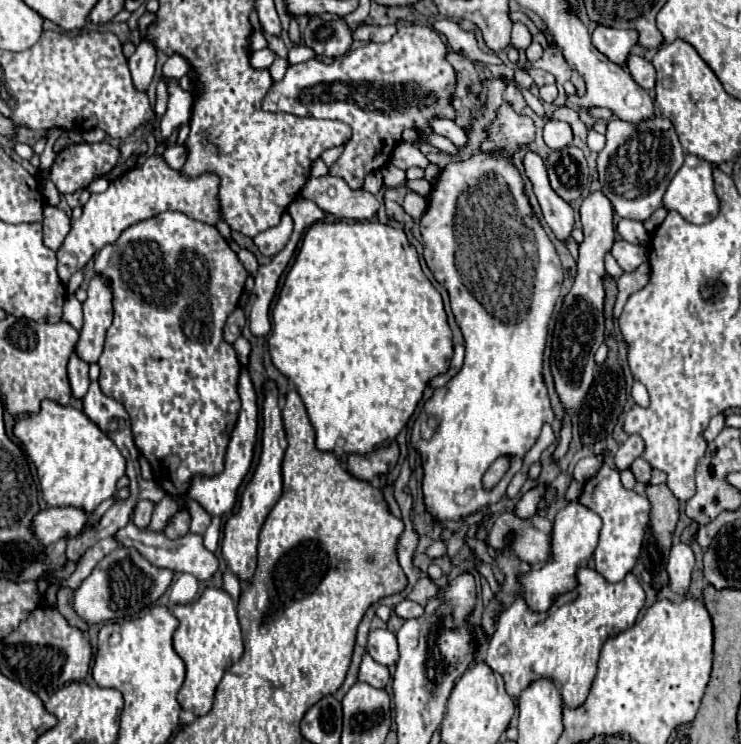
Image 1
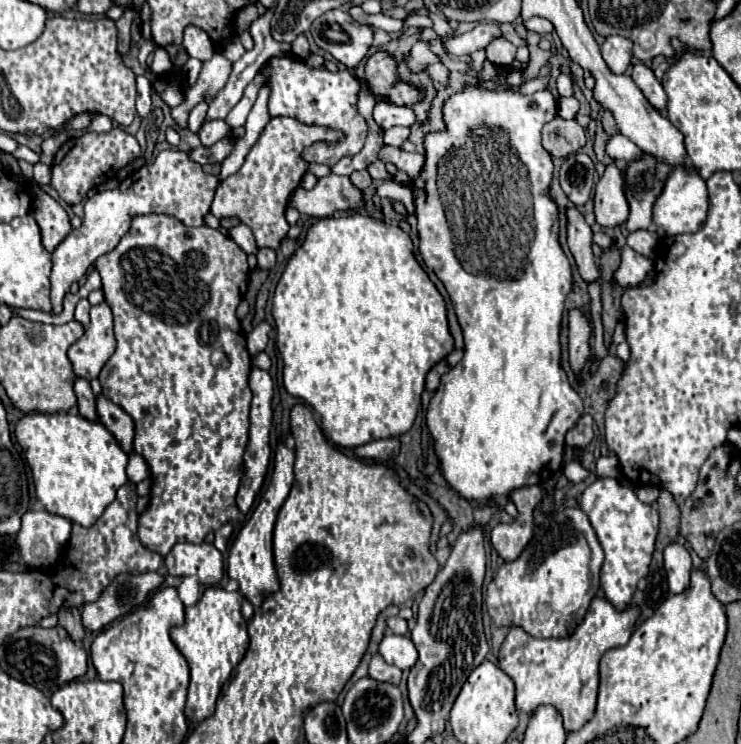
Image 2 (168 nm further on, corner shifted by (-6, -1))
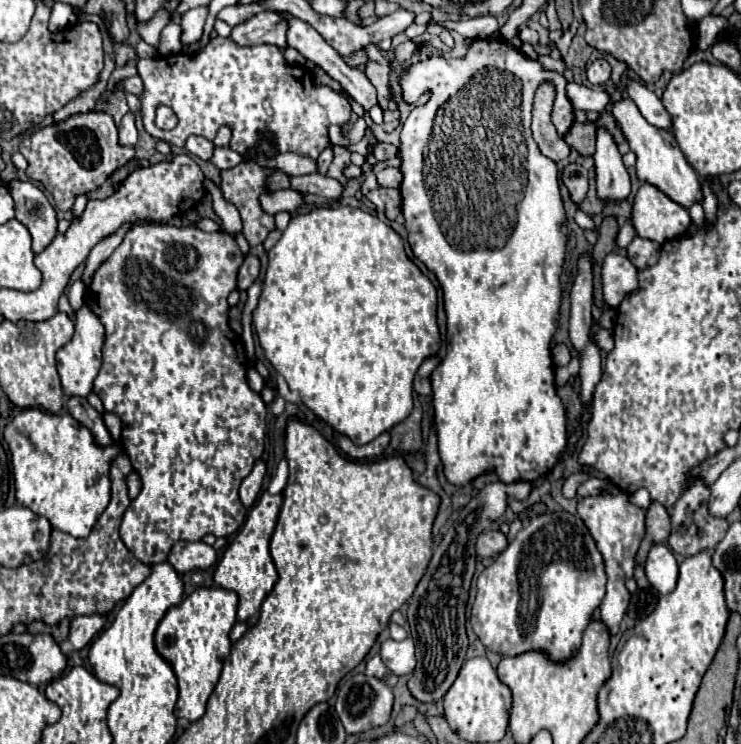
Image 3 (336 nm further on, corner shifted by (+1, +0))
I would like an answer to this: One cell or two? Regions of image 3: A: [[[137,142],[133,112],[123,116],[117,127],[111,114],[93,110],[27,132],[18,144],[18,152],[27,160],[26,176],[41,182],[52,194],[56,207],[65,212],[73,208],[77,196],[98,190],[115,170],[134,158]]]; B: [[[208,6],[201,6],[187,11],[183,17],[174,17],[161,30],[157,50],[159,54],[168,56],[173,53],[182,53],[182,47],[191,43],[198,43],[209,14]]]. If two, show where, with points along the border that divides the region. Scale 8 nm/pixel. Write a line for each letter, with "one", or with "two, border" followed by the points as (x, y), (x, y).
A: two, border (118, 127), (117, 142), (121, 146), (133, 147)
B: two, border (178, 18), (177, 20), (182, 30), (180, 41), (183, 45)

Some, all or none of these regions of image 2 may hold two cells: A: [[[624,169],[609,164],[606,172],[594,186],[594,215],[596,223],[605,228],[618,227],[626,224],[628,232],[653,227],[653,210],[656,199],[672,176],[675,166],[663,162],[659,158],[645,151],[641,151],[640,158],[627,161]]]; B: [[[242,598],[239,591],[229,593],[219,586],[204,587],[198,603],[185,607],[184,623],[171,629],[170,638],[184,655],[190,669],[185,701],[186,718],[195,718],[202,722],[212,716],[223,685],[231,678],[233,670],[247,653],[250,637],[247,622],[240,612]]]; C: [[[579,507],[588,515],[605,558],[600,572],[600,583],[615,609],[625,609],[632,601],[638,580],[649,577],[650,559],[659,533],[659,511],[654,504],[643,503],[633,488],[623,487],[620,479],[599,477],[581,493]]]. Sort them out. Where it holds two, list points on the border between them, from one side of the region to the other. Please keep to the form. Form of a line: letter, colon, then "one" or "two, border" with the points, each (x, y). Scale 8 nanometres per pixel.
A: two, border (621, 170), (623, 195), (628, 206), (628, 216), (625, 222)
B: one
C: one

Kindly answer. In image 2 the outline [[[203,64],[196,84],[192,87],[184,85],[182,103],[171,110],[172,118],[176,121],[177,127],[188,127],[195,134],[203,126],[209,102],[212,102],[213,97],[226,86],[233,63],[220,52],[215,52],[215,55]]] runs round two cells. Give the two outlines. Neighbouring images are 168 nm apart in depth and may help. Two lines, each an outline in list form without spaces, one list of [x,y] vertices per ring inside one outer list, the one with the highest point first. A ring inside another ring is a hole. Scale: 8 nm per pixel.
[[[215,52],[215,55],[203,64],[196,84],[192,87],[184,85],[182,103],[171,110],[172,118],[176,121],[178,128],[187,127],[189,114],[195,105],[202,100],[212,102],[213,97],[226,86],[233,63],[220,52]]]
[[[206,100],[200,101],[198,105],[195,105],[189,114],[189,118],[187,121],[187,127],[192,133],[198,133],[201,130],[201,126],[203,126],[204,118],[209,109],[209,102]]]

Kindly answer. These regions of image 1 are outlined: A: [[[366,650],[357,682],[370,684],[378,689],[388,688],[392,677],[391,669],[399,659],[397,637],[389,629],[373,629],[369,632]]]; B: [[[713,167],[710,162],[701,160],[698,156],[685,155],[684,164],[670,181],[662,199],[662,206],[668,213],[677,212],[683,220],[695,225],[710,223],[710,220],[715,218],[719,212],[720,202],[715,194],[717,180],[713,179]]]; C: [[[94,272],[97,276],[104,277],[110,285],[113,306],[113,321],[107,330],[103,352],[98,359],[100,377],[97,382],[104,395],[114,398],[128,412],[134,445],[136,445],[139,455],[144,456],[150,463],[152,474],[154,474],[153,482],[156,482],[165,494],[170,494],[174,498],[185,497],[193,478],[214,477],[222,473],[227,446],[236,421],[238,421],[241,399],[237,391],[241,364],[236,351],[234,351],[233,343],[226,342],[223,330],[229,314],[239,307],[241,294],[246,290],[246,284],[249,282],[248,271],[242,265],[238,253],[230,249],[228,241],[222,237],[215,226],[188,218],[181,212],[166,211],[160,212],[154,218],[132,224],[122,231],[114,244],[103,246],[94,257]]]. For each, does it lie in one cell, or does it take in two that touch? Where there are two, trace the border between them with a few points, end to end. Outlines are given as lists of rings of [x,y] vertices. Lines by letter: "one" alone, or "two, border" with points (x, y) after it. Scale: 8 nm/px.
A: two, border (366, 653), (375, 661), (391, 668)
B: one
C: one

